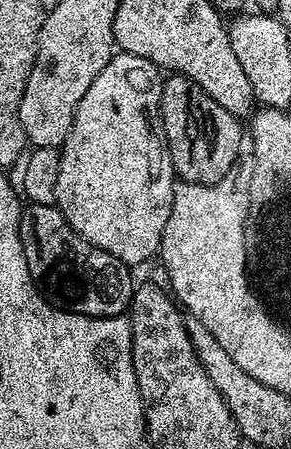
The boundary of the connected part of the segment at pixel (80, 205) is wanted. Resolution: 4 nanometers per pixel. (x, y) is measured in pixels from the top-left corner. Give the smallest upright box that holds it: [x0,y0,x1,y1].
[56,51,176,266]

